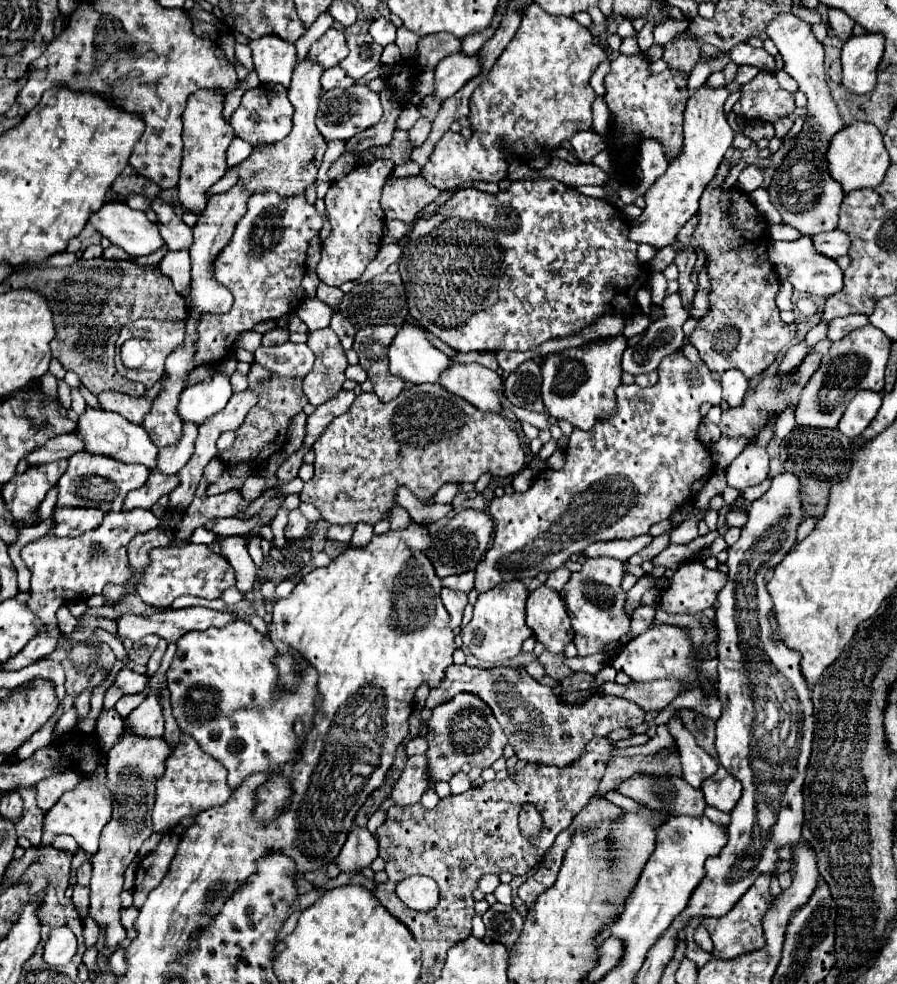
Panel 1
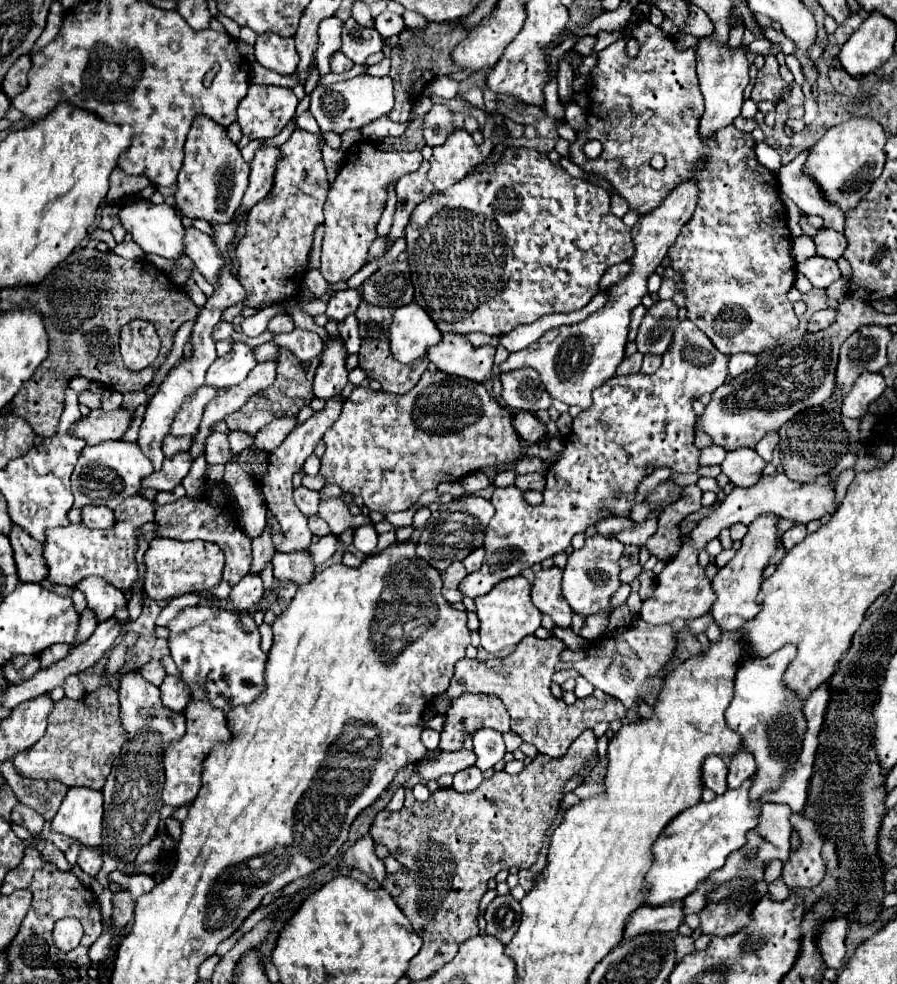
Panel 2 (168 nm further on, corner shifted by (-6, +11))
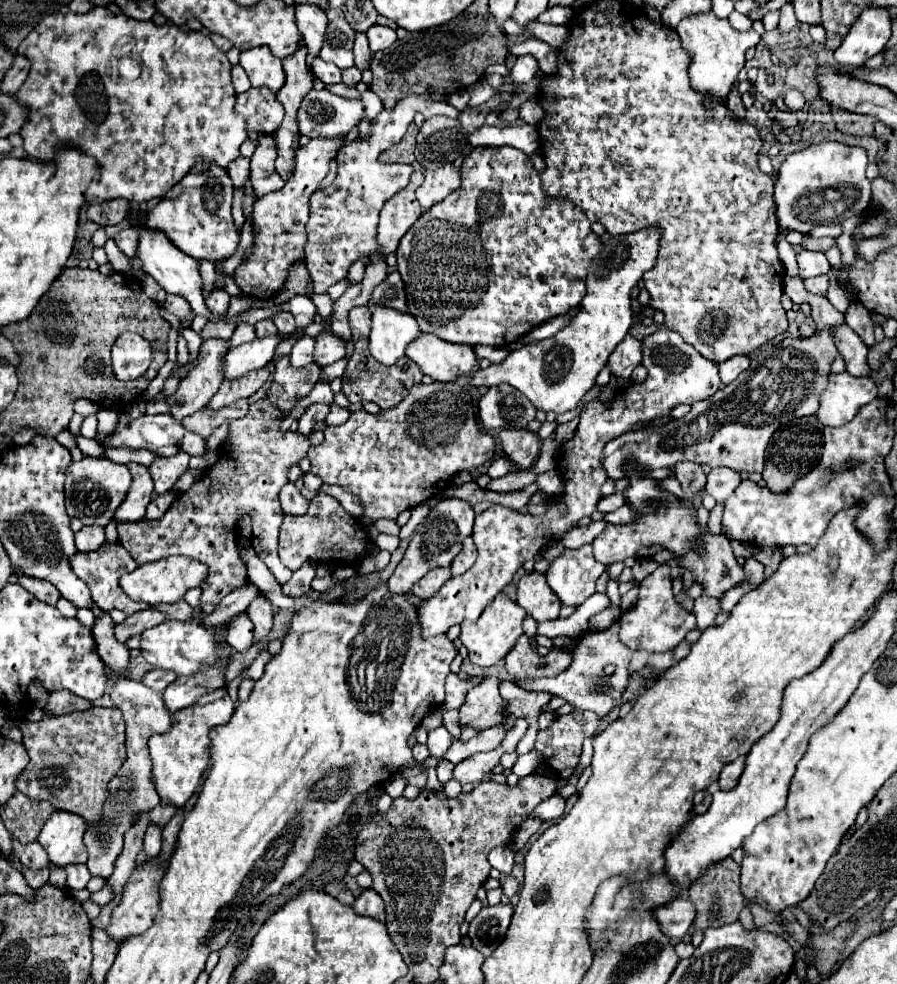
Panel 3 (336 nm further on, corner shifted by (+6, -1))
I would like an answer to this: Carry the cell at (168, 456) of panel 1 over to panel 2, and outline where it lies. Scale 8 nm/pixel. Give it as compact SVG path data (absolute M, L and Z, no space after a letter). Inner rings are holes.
M201 386L179 410L177 418L173 420L171 426L171 434L173 436L193 436L201 424L201 416L205 406L213 400L217 390L213 390L211 386Z

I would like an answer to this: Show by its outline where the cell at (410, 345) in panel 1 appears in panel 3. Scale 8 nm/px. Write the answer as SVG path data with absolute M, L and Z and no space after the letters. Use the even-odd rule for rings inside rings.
M391 308L371 310L369 350L373 358L385 366L395 364L405 356L405 348L419 336L419 326L407 312L393 312Z

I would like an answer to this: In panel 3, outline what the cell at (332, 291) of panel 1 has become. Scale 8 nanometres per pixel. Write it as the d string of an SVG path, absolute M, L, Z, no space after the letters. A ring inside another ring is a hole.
M319 334L317 346L315 346L315 364L325 368L345 356L343 342L333 334Z

